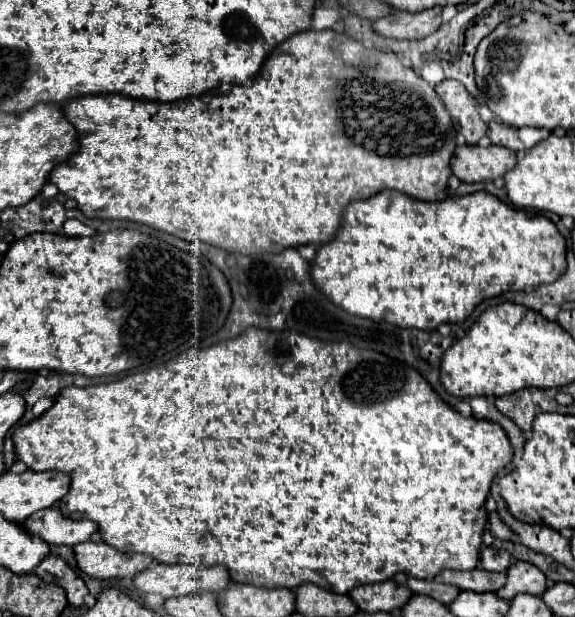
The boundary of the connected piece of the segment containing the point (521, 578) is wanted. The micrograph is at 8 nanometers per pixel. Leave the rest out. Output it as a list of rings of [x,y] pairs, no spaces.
[[[517,561],[507,569],[507,583],[497,591],[497,595],[505,601],[513,599],[519,593],[529,593],[529,595],[541,595],[547,589],[547,579],[545,575],[533,567],[531,563]]]

